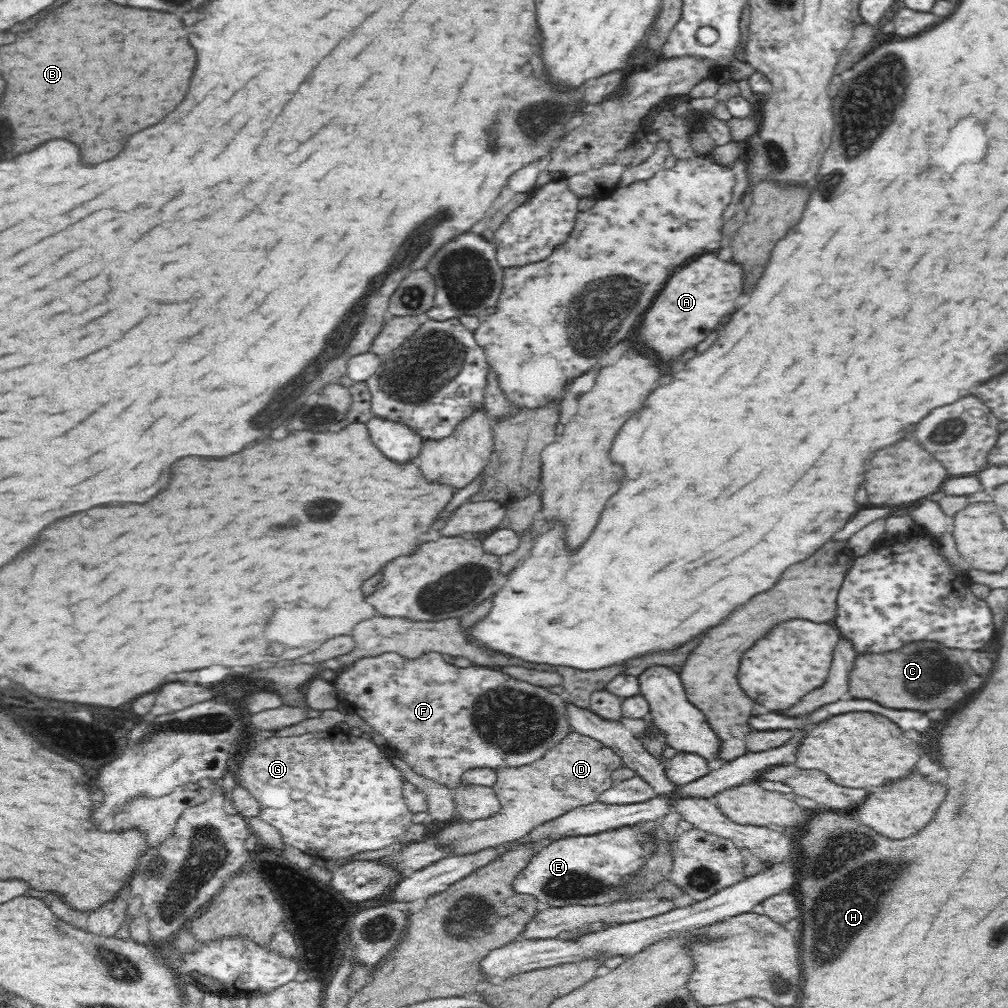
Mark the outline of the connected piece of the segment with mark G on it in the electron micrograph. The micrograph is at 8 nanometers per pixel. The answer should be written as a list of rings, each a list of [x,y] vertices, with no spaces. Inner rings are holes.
[[[338,726],[328,731],[271,738],[252,748],[240,767],[240,785],[260,804],[259,818],[275,826],[284,843],[314,858],[343,859],[398,843],[413,824],[413,813],[404,803],[403,784],[401,772],[373,741],[352,738]]]

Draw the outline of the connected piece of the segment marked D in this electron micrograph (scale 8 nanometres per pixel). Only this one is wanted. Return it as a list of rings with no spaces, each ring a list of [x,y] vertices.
[[[572,732],[554,748],[548,749],[540,760],[520,768],[502,768],[495,771],[493,789],[501,804],[500,812],[490,818],[458,822],[442,829],[438,841],[450,843],[454,854],[471,853],[523,837],[531,828],[547,820],[598,801],[598,795],[614,784],[611,774],[624,766],[621,758],[601,742]]]

